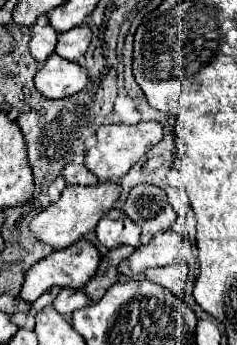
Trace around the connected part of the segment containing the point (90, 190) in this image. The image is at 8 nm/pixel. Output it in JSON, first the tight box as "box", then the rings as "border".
{"box":[29,183,119,249],"border":[[[99,183],[91,187],[79,187],[79,185],[67,185],[59,197],[57,203],[51,203],[47,209],[43,209],[31,223],[29,231],[35,235],[37,241],[51,245],[53,249],[65,249],[73,245],[79,237],[83,237],[87,231],[95,229],[97,221],[113,207],[113,203],[119,199],[119,185],[117,183]]]}

